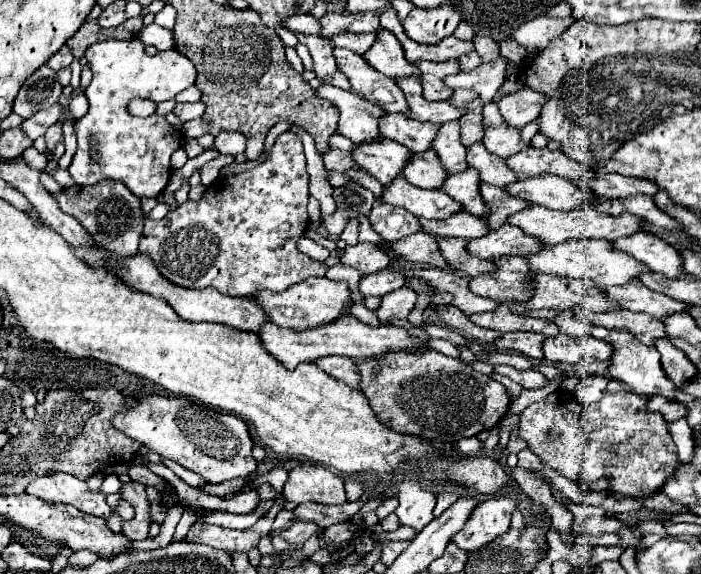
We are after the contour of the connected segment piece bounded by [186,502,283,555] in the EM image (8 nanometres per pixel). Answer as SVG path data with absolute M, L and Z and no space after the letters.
M275 502L270 511L258 519L258 523L252 525L252 529L246 531L236 531L236 529L224 529L218 525L208 525L204 521L196 521L192 529L188 531L186 539L194 543L206 543L212 545L214 549L224 549L226 553L248 553L254 547L258 547L260 539L272 531L277 513L283 509L282 503Z

